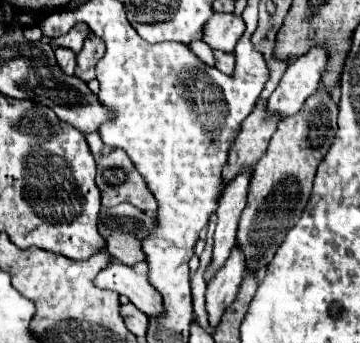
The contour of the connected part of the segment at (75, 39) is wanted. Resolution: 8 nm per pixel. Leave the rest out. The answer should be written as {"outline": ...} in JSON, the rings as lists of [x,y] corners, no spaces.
{"outline":[[[77,23],[67,35],[61,35],[57,39],[53,39],[55,45],[61,45],[61,47],[69,47],[71,51],[81,51],[83,43],[87,41],[87,37],[91,35],[91,29],[85,27],[85,23]]]}

